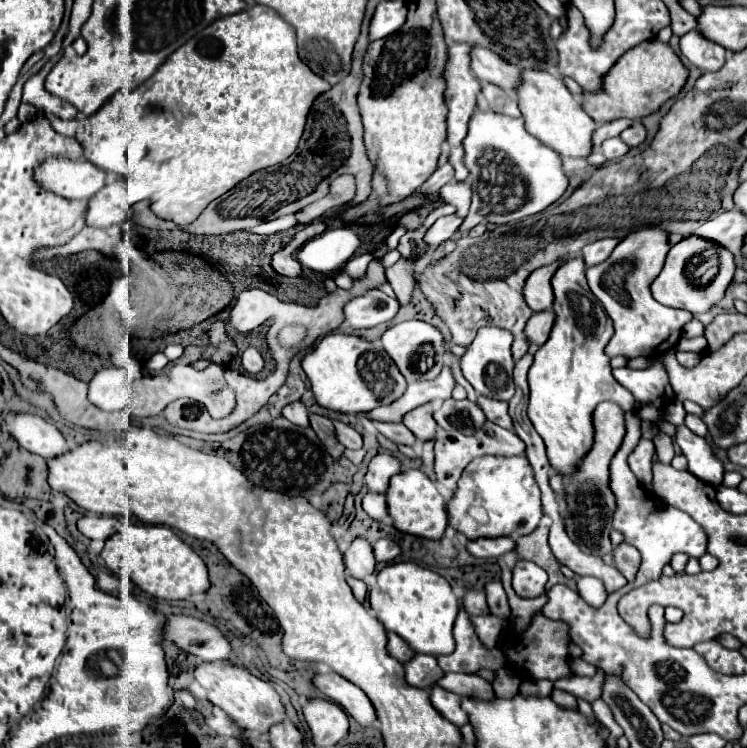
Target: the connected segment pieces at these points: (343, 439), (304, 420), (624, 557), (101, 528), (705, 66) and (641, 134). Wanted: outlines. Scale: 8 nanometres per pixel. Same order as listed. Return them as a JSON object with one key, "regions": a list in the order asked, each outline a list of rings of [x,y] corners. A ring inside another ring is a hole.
{"regions":[[[[332,420],[334,428],[336,428],[336,438],[344,448],[360,448],[362,444],[362,436],[348,424],[340,422],[340,420]]],[[[300,400],[288,404],[288,406],[282,410],[282,416],[284,416],[286,420],[290,420],[292,424],[296,424],[296,426],[310,426],[310,424],[308,424],[308,408],[306,408]]],[[[620,544],[616,550],[614,550],[614,560],[616,560],[616,568],[626,576],[628,582],[634,580],[636,572],[638,572],[638,566],[640,566],[640,554],[634,546],[630,544]]],[[[82,516],[78,530],[90,540],[106,540],[120,530],[120,518],[116,516]]],[[[698,28],[690,30],[680,38],[680,50],[694,66],[704,72],[720,70],[726,60],[726,48],[704,38]]],[[[638,122],[638,124],[630,126],[628,130],[624,130],[624,132],[620,134],[620,138],[622,138],[630,148],[638,148],[638,146],[642,146],[642,144],[646,142],[646,128]]]]}

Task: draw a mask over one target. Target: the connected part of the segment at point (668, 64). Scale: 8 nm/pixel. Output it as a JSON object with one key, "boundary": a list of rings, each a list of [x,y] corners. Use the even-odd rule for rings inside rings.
{"boundary":[[[658,38],[646,40],[632,50],[628,50],[618,64],[604,76],[604,88],[598,94],[584,92],[582,106],[590,118],[596,122],[610,122],[616,118],[640,120],[656,112],[664,102],[674,98],[688,80],[688,68],[674,54],[670,44],[660,42]]]}

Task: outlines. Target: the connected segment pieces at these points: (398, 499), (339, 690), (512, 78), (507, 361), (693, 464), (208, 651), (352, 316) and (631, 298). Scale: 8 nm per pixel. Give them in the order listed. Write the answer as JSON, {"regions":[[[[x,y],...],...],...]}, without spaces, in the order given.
{"regions":[[[[406,470],[396,476],[392,476],[388,492],[386,492],[386,504],[388,504],[388,516],[392,518],[392,524],[396,530],[420,538],[440,540],[448,526],[446,516],[446,500],[440,496],[436,484],[422,472],[422,470]]],[[[326,672],[326,674],[316,674],[312,682],[324,696],[340,704],[358,724],[370,726],[376,720],[376,712],[368,696],[358,686],[348,682],[344,676],[336,672]]],[[[486,48],[472,50],[472,72],[478,80],[500,86],[510,98],[516,98],[516,84],[520,84],[520,68],[504,62],[498,54]]],[[[480,328],[478,336],[474,338],[474,342],[468,346],[466,354],[462,356],[462,374],[464,378],[472,384],[472,388],[480,394],[480,396],[488,396],[494,400],[504,400],[508,402],[514,396],[514,380],[512,380],[512,368],[514,368],[514,360],[512,360],[512,334],[508,330],[502,328]]],[[[683,424],[676,427],[675,442],[687,459],[690,473],[714,487],[722,484],[724,464],[722,460],[718,460],[708,440],[694,436],[692,431]]],[[[188,614],[168,616],[162,638],[172,640],[184,652],[194,654],[200,662],[230,658],[230,644],[222,632],[216,626]]],[[[370,290],[364,296],[350,300],[344,306],[344,320],[350,328],[374,328],[396,316],[396,298],[386,296],[380,290]]],[[[642,228],[630,232],[620,240],[614,252],[598,266],[586,270],[588,286],[594,296],[602,302],[608,316],[614,322],[614,336],[606,346],[606,354],[638,358],[638,356],[662,356],[668,348],[676,348],[682,328],[692,320],[686,310],[662,306],[650,292],[652,280],[660,274],[670,242],[668,232],[662,228]]]]}

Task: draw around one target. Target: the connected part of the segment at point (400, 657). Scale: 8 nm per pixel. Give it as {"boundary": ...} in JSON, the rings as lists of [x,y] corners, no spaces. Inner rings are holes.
{"boundary":[[[388,632],[388,652],[402,664],[406,664],[416,654],[400,636],[396,636],[392,632]]]}

